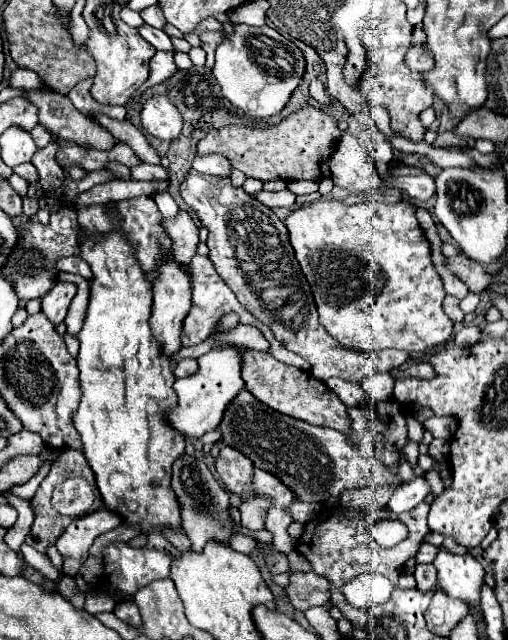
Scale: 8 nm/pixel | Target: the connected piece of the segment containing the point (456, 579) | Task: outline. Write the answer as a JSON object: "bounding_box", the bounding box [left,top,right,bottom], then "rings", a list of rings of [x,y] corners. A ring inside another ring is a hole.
{"bounding_box":[433,548,485,612],"rings":[[[439,548],[435,560],[433,560],[433,566],[437,568],[437,580],[439,580],[439,586],[449,594],[449,596],[455,596],[455,598],[461,598],[469,604],[469,608],[475,608],[477,612],[481,612],[479,608],[479,592],[481,592],[481,584],[483,584],[483,576],[485,576],[485,570],[483,566],[477,562],[477,558],[473,558],[471,554],[451,554],[449,550],[445,548]]]}

